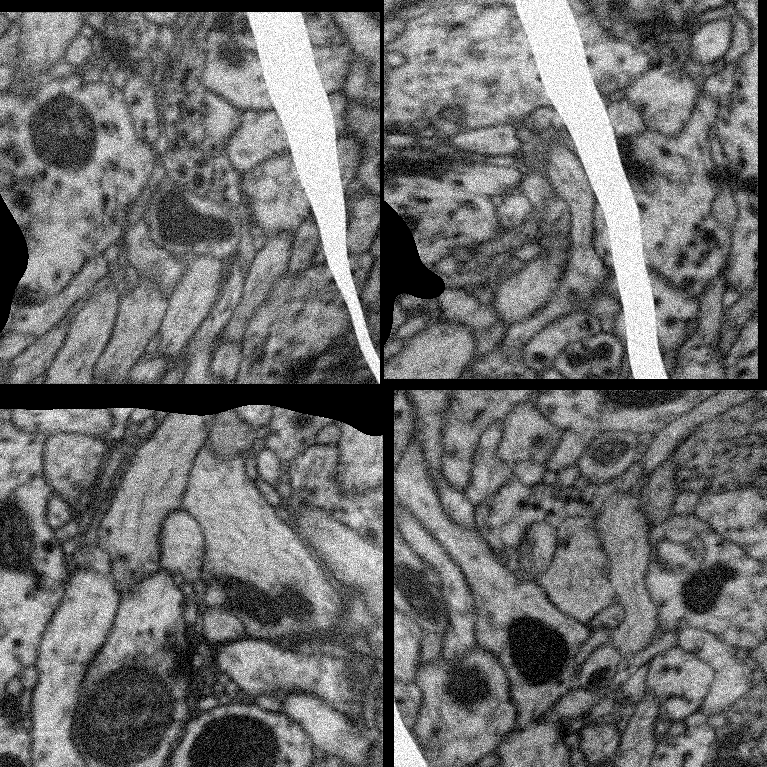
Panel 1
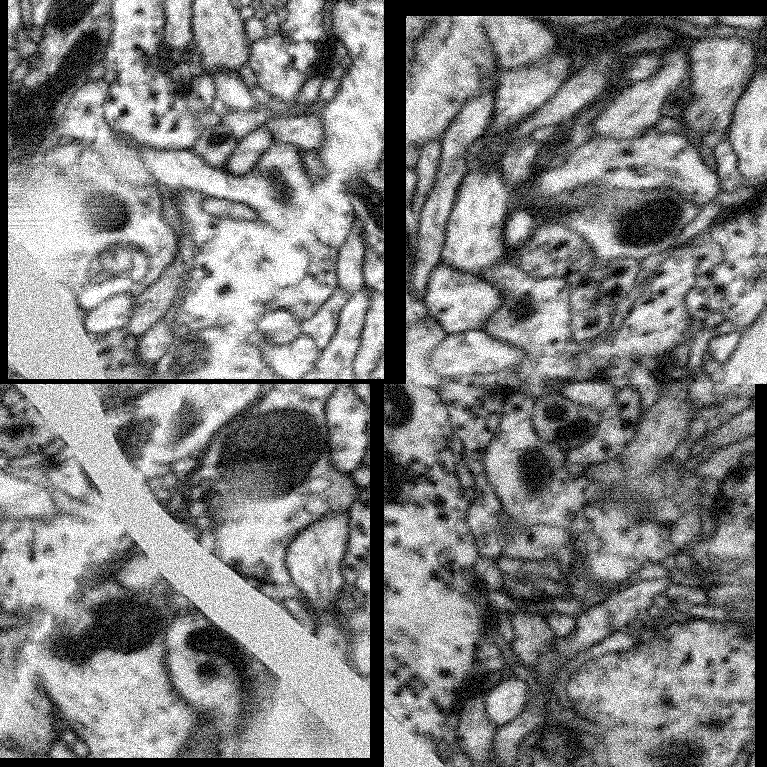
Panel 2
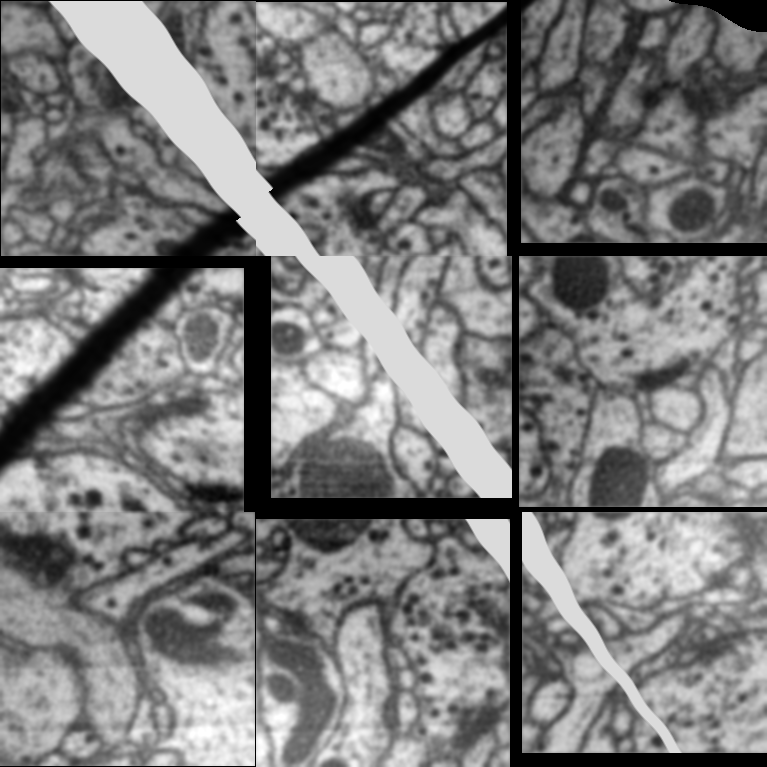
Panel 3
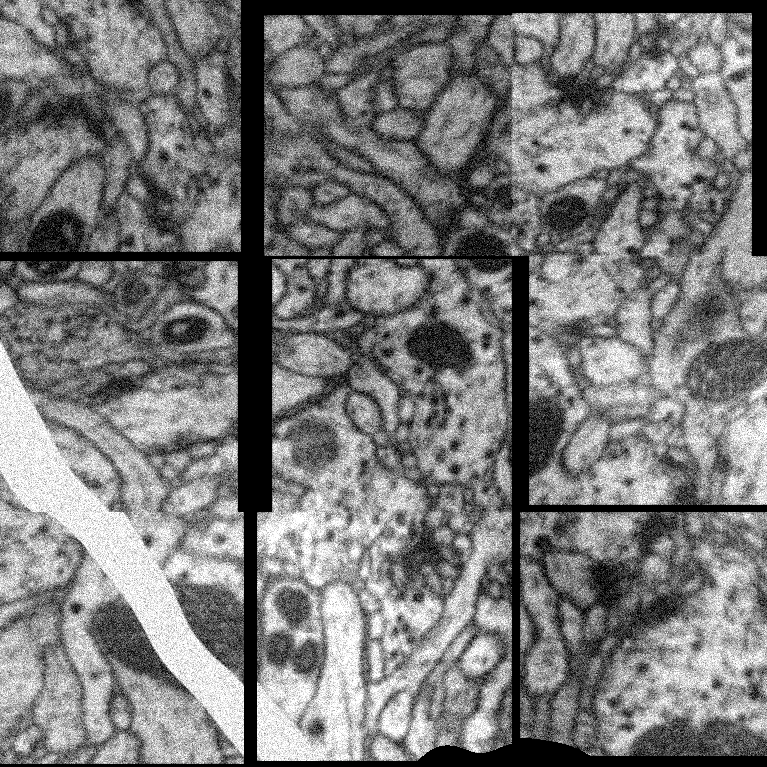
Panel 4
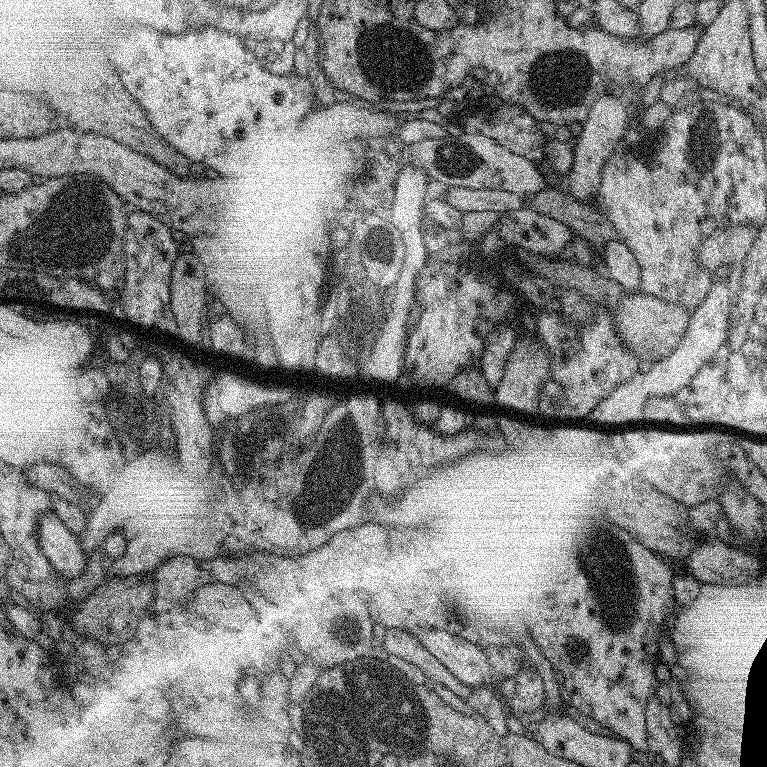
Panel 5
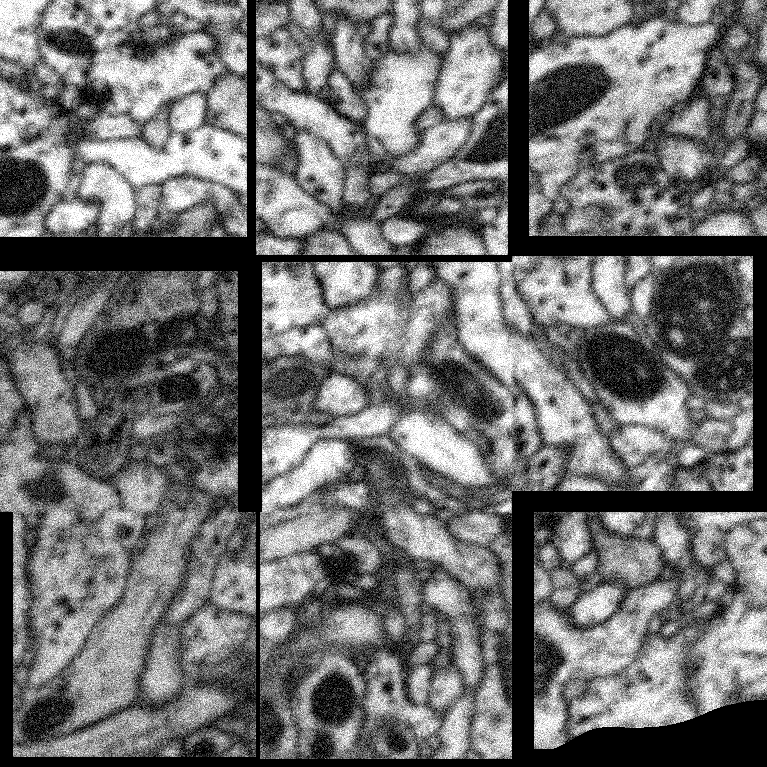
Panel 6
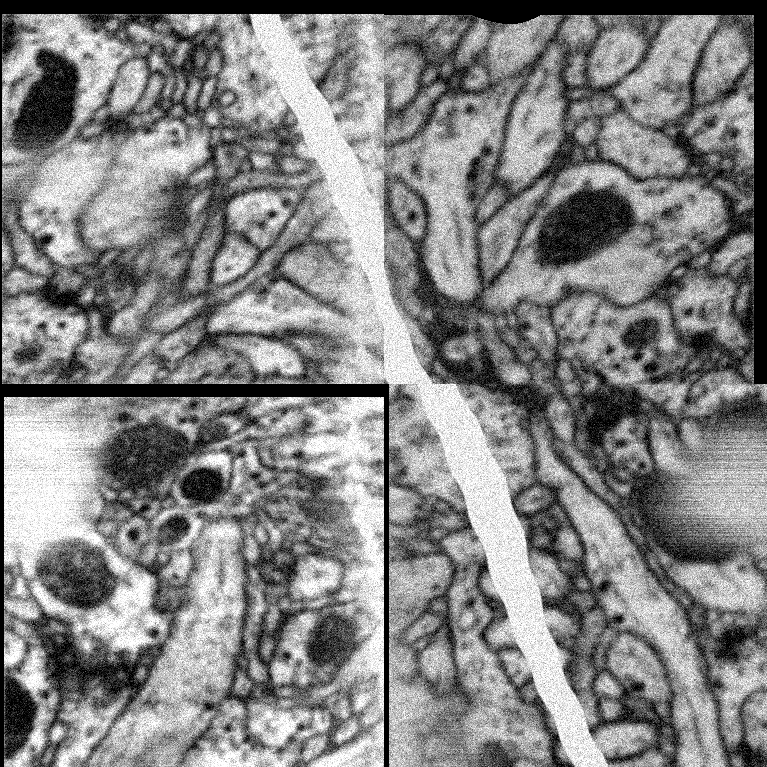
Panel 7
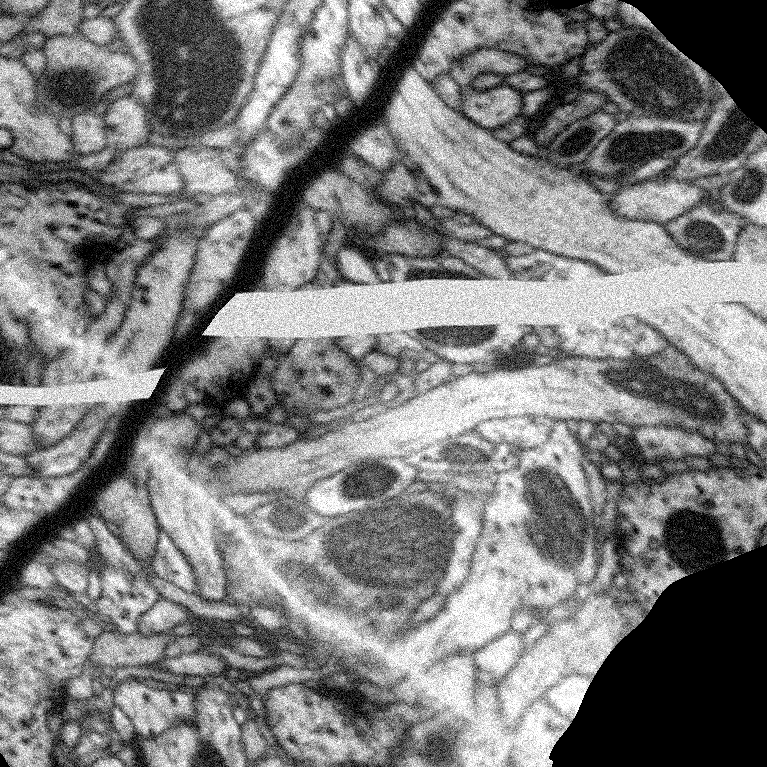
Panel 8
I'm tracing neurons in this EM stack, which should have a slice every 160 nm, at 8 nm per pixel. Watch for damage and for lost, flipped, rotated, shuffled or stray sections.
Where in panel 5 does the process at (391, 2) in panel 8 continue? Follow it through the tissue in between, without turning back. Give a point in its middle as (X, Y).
(61, 548)

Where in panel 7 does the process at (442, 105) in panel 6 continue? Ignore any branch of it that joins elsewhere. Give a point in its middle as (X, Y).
(534, 136)

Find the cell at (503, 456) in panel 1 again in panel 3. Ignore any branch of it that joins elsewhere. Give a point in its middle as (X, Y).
(342, 374)

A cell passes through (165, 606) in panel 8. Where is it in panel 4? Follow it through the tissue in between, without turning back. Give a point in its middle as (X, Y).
(163, 79)

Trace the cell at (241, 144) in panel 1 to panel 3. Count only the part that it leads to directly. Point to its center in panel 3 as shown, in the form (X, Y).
(484, 242)

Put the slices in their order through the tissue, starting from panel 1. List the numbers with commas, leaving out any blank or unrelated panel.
1, 2, 3, 4, 5, 6, 7, 8

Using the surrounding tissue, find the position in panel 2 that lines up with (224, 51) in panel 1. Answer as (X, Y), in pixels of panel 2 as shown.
(528, 379)

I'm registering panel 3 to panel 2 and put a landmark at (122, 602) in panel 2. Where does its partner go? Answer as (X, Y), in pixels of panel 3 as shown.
(203, 585)

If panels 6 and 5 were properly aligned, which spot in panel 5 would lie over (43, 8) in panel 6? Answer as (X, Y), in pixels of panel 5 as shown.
(737, 112)

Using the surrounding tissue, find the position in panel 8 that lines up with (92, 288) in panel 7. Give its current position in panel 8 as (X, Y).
(244, 704)

